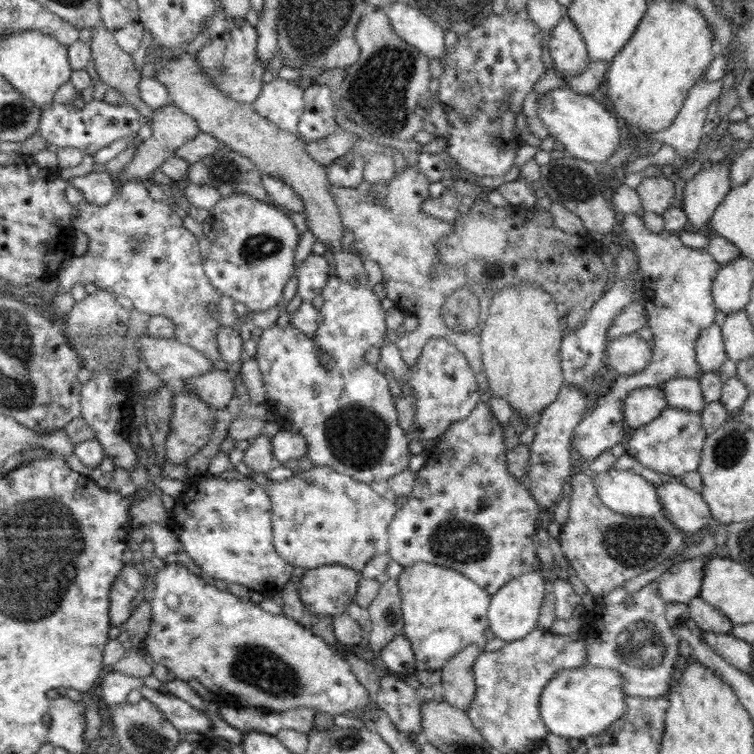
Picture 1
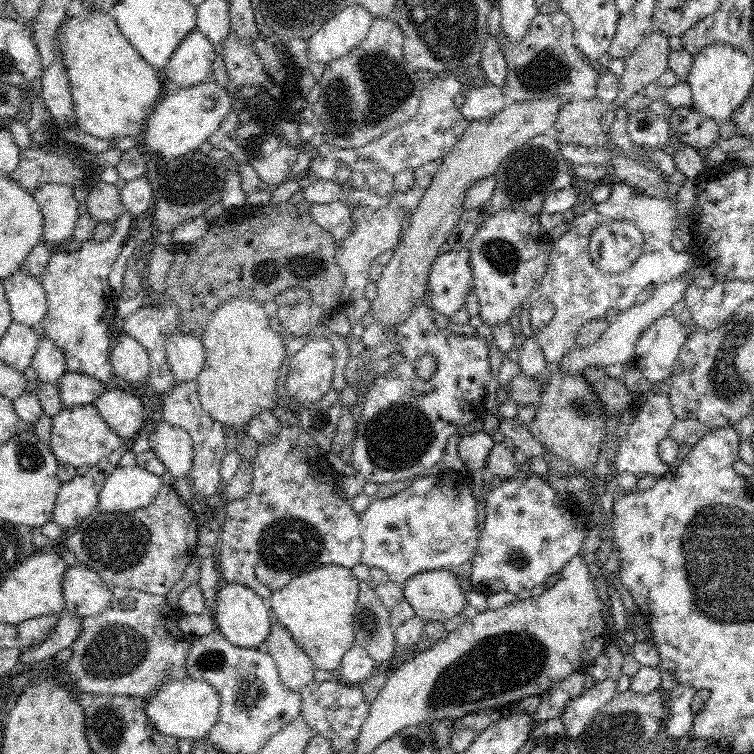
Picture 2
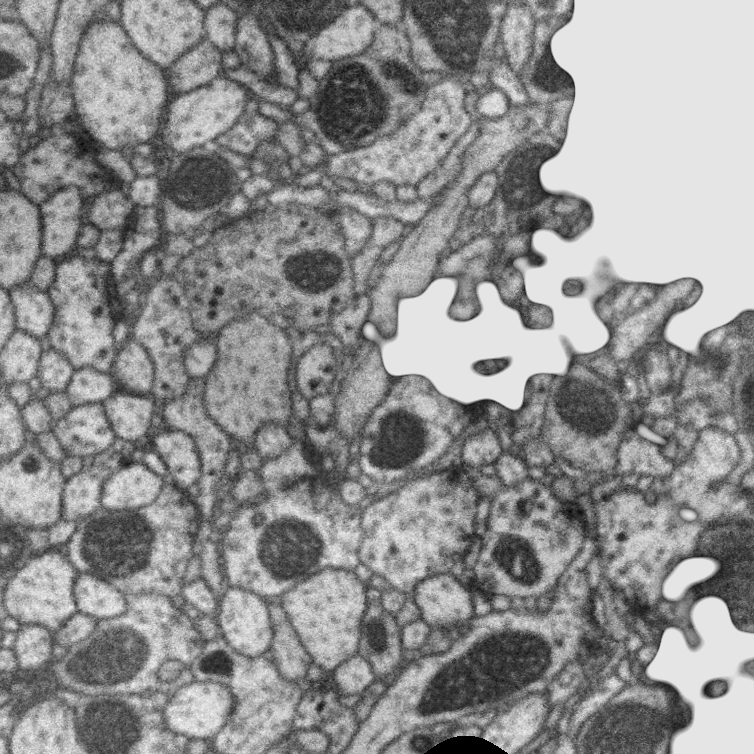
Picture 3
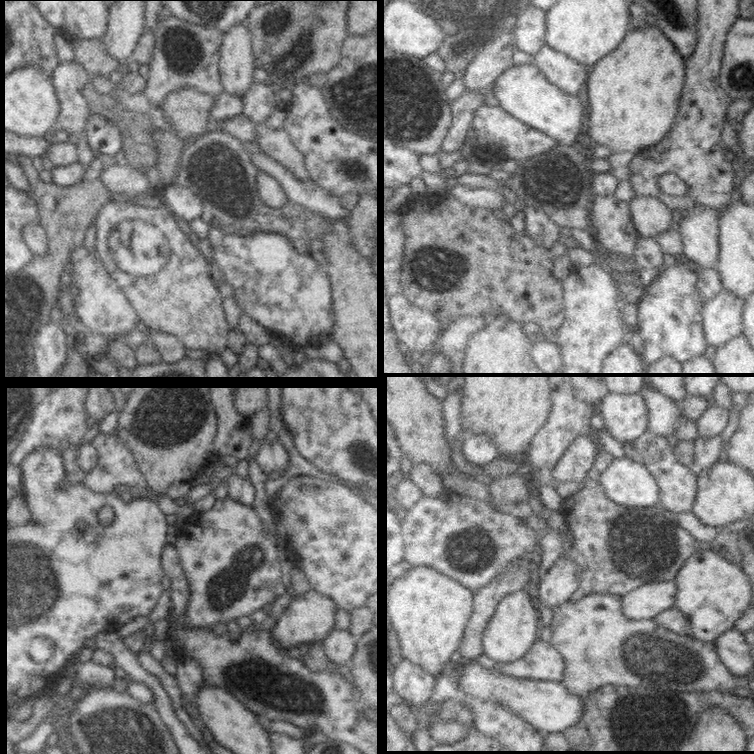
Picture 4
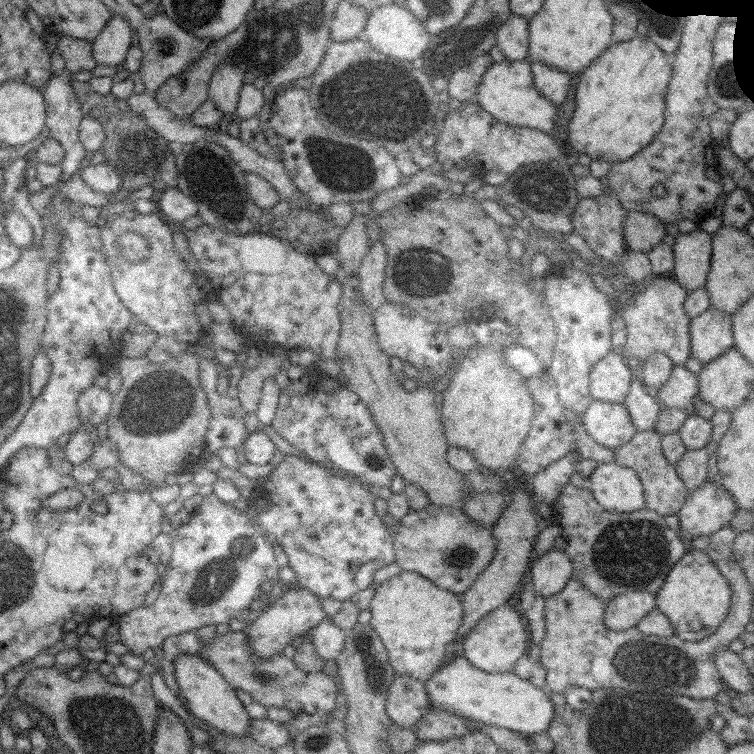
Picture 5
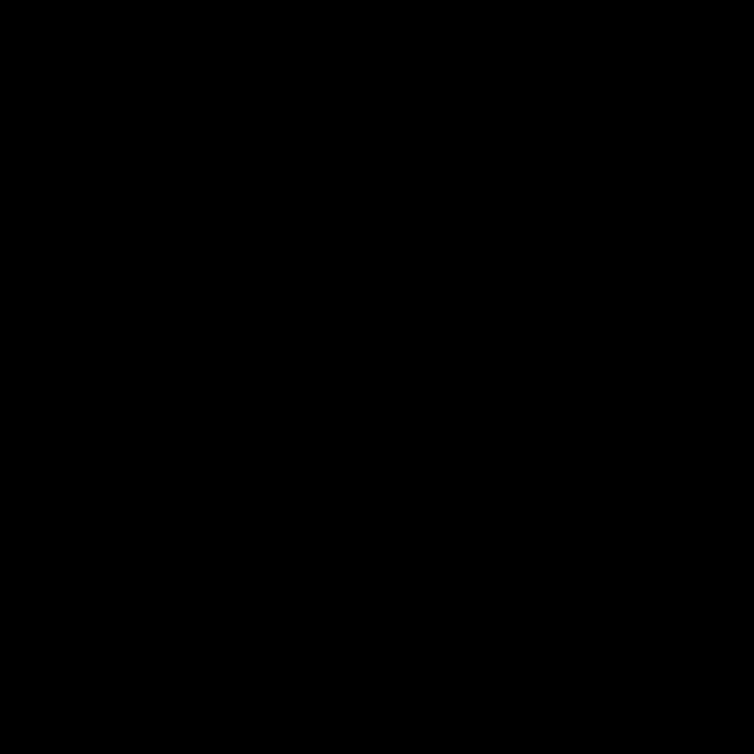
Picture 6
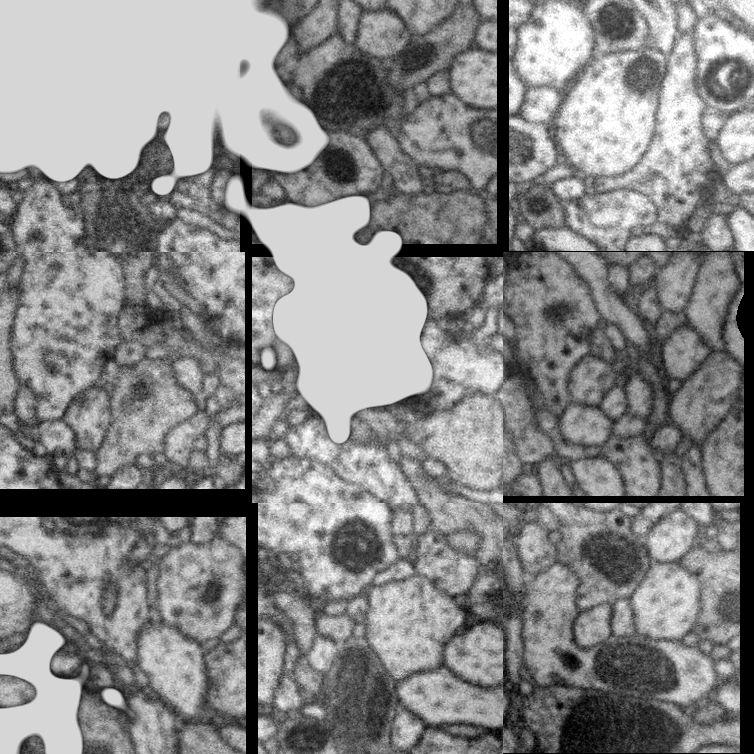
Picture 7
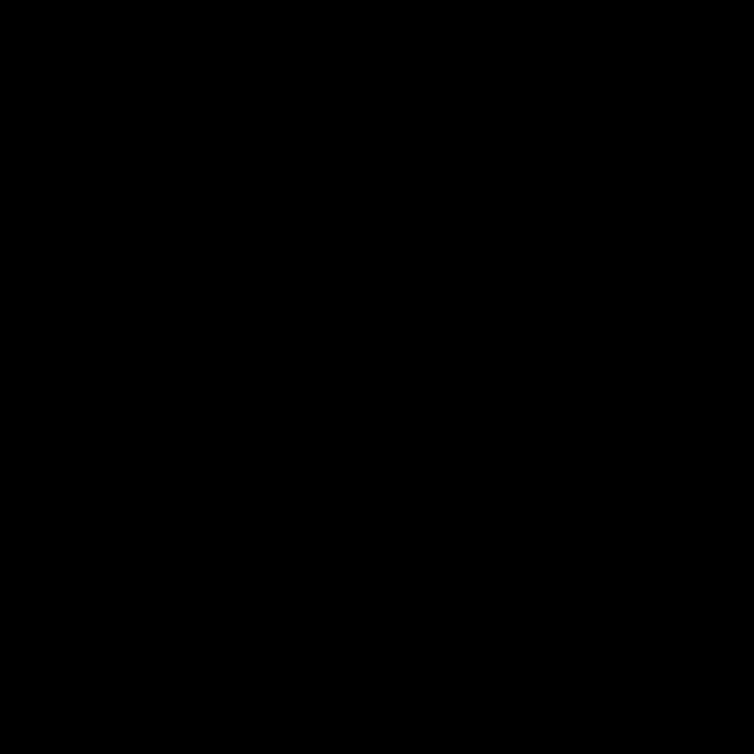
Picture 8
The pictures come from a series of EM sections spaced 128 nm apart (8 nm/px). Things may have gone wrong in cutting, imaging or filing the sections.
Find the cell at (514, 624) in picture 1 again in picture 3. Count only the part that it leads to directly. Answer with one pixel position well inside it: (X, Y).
(243, 619)

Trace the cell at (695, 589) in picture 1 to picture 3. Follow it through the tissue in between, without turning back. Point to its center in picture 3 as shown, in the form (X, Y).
(93, 598)

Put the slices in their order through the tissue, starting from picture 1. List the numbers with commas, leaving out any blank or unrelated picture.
1, 2, 3, 4, 5, 7

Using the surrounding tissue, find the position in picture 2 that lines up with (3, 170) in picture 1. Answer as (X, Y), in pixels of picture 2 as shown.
(750, 170)

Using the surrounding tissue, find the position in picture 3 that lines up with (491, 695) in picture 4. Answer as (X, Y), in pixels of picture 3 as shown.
(271, 699)

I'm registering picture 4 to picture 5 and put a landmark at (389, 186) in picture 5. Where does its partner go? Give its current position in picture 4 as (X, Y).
(396, 182)

